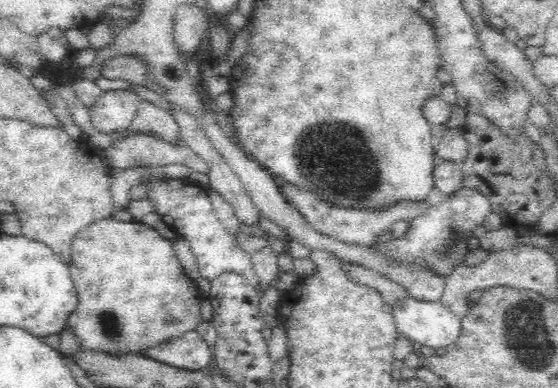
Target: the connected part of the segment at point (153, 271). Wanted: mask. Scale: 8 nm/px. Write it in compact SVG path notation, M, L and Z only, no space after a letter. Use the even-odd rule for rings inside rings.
M110 217L84 227L72 241L72 263L68 267L80 297L78 309L70 317L70 329L76 331L82 349L140 353L140 349L154 347L172 337L184 335L186 331L196 331L196 327L206 321L202 317L202 301L206 297L196 287L196 281L188 279L172 243L162 239L154 227L148 227L142 221L122 223Z

